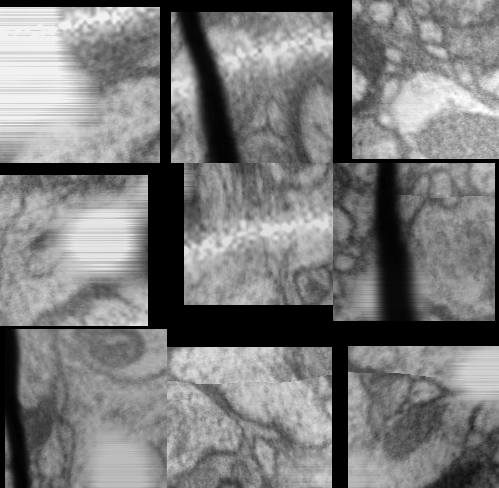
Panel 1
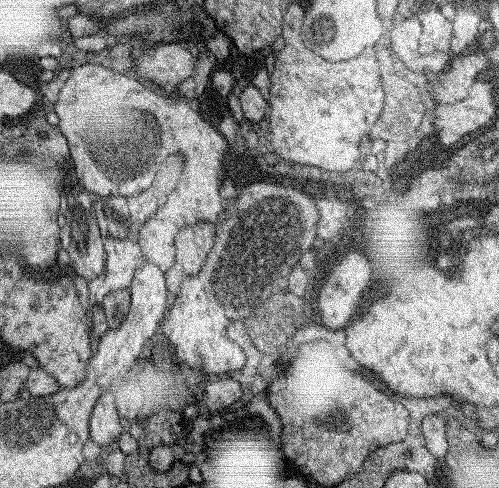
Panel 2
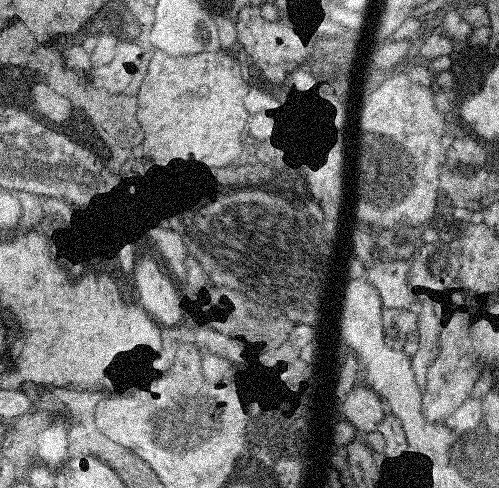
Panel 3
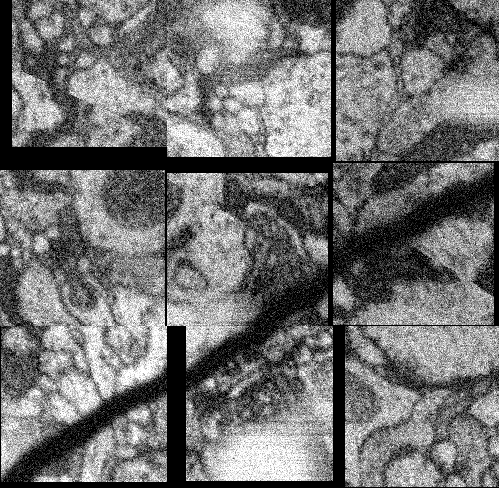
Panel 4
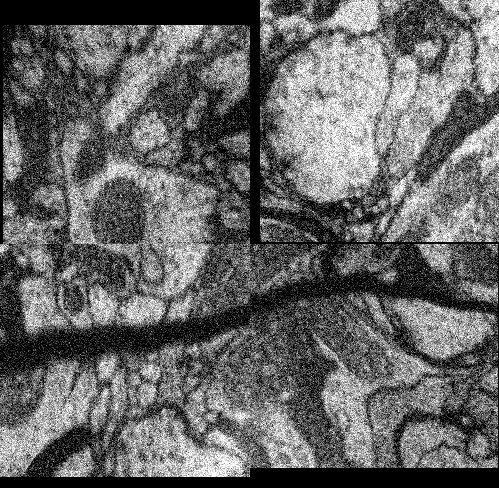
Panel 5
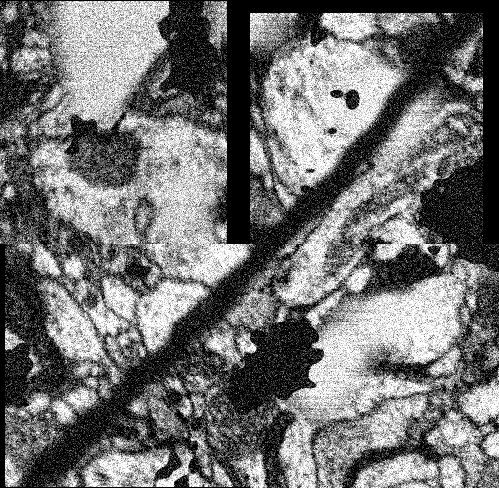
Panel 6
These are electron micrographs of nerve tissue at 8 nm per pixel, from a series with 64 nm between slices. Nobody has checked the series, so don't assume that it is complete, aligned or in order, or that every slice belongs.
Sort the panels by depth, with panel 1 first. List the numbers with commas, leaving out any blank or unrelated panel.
1, 2, 3, 4, 5, 6

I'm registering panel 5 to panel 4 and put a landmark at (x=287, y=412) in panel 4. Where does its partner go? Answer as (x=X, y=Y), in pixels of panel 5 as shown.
(x=275, y=351)

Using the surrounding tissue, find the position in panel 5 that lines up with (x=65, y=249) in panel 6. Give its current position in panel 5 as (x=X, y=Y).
(x=65, y=266)

